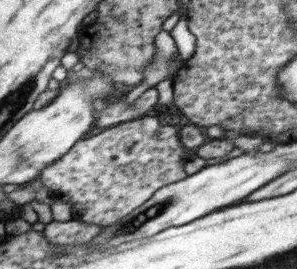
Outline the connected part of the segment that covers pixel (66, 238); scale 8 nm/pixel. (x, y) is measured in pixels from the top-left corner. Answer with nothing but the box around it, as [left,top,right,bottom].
[42,219,102,245]

